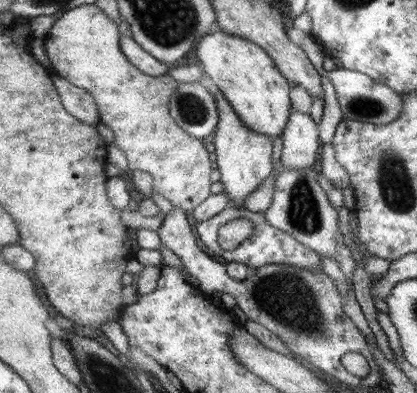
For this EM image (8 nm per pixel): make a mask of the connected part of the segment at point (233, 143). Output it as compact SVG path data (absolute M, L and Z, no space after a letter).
M210 86L213 100L218 110L218 123L214 128L215 164L217 164L217 180L223 185L222 193L229 197L230 206L241 208L245 195L249 195L263 179L271 173L272 140L269 137L257 134L245 128L231 110L231 106L222 97L221 93Z

